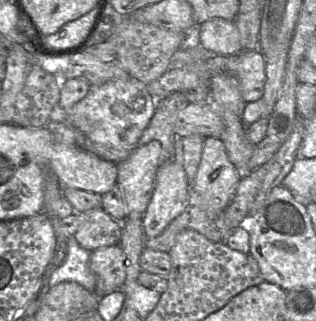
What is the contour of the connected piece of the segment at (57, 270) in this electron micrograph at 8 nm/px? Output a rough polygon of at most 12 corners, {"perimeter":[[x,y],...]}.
{"perimeter":[[69,237],[65,260],[49,286],[74,281],[95,293],[92,251]]}

